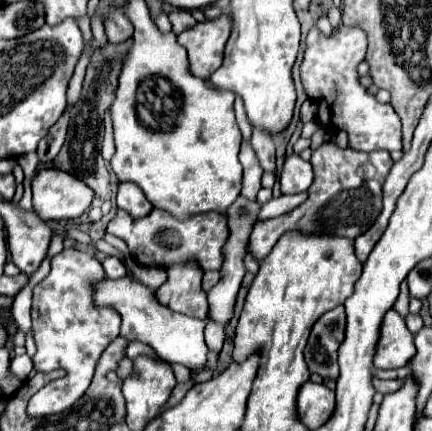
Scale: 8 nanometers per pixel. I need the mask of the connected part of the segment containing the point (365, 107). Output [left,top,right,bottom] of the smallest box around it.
[299,25,403,151]

